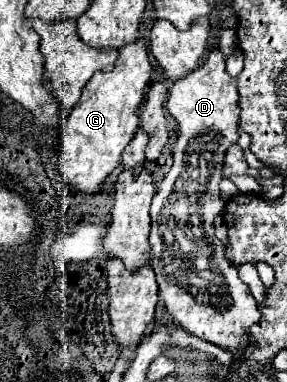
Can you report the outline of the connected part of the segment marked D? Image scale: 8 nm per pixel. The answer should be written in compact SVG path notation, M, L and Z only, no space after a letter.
M216 36L204 62L188 76L176 80L170 88L166 110L176 120L178 138L172 146L174 164L160 182L158 192L152 200L150 246L152 246L152 270L156 274L160 298L166 304L166 310L174 316L174 320L182 328L190 330L190 334L206 342L212 342L220 348L234 348L242 352L250 344L250 336L246 334L246 330L260 320L260 312L248 286L238 278L236 266L232 266L224 258L222 242L214 236L214 218L220 216L224 210L224 202L220 200L218 190L218 184L222 180L222 158L226 150L238 140L238 114L240 114L236 80L226 74L224 66L226 58L218 48Z

